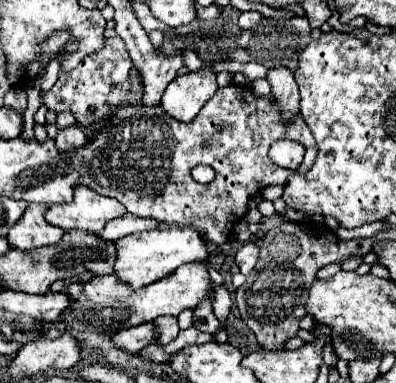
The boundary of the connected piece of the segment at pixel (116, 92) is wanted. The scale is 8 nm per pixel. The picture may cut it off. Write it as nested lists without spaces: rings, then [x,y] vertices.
[[[109,20],[105,26],[103,48],[97,50],[97,54],[89,54],[73,72],[61,70],[55,86],[43,94],[43,106],[55,114],[71,112],[77,124],[83,128],[101,122],[103,118],[113,114],[113,110],[123,106],[131,90],[129,68],[131,68],[131,58],[127,54],[125,42],[115,32],[115,20]]]

